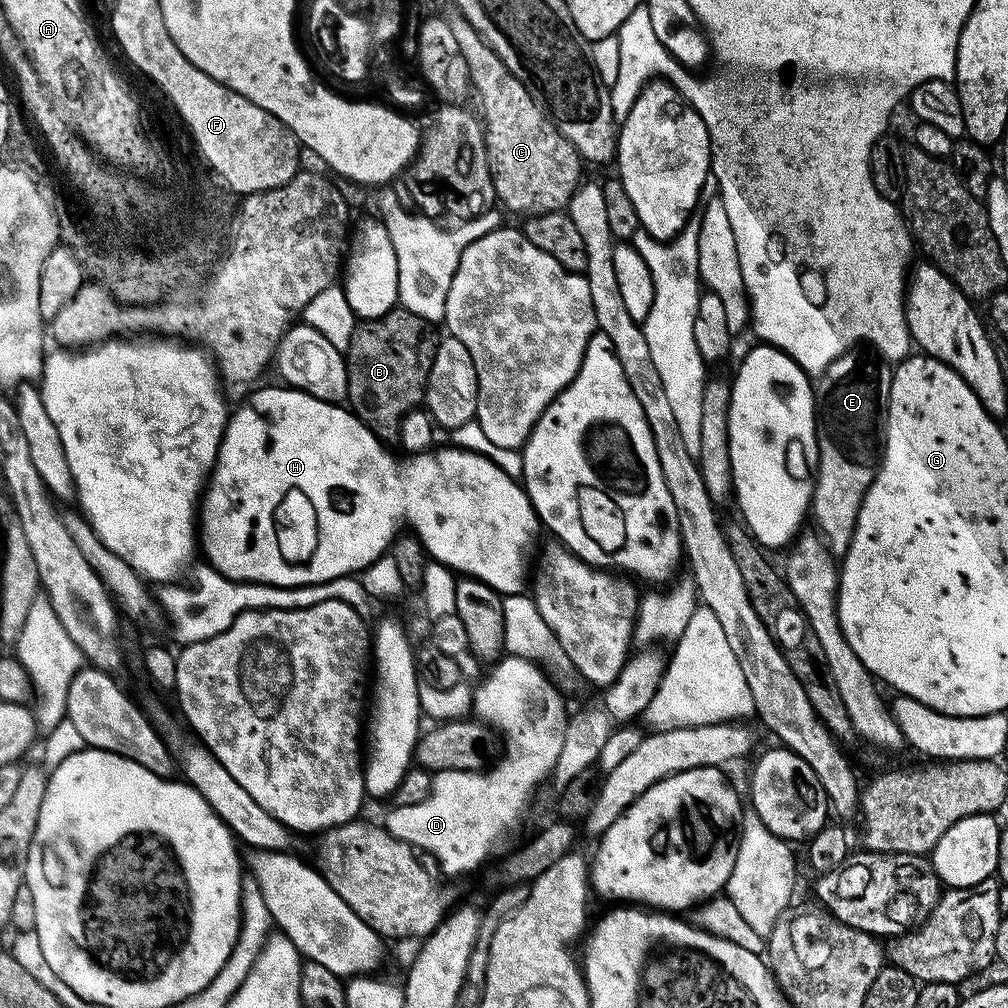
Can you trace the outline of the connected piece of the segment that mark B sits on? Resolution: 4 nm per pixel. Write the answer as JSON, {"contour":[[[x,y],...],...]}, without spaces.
{"contour":[[[397,306],[378,318],[360,320],[350,334],[349,346],[344,356],[348,375],[346,404],[352,415],[358,417],[379,440],[399,441],[402,418],[425,399],[425,389],[428,387],[428,375],[438,347],[438,337],[436,338],[435,330],[424,320],[427,319],[421,313]]]}

